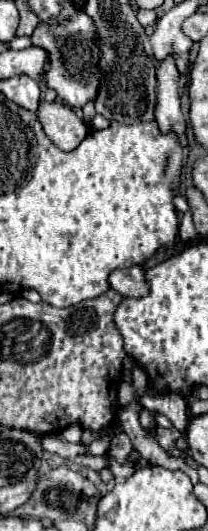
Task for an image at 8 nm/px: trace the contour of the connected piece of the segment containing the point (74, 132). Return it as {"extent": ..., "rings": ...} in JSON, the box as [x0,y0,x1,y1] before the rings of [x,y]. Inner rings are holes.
{"extent":[38,102,86,152],"rings":[[[40,102],[38,120],[46,136],[62,150],[72,152],[86,138],[86,124],[74,114],[74,110],[62,102]]]}

